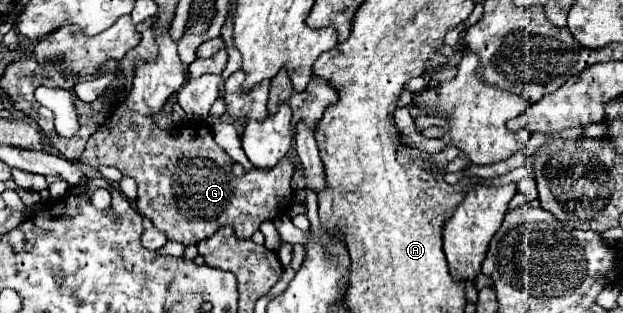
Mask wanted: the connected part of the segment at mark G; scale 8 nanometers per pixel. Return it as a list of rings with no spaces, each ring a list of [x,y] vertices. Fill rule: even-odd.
[[[126,104],[122,108],[122,118],[112,126],[110,130],[98,130],[92,134],[86,142],[86,148],[82,152],[82,162],[90,174],[96,174],[100,166],[114,166],[124,176],[134,178],[138,186],[138,198],[136,208],[142,216],[150,218],[154,228],[158,228],[162,234],[168,236],[168,240],[176,240],[184,246],[198,244],[200,240],[210,238],[218,228],[230,224],[236,230],[238,238],[250,238],[258,226],[264,220],[272,220],[278,214],[284,214],[290,208],[290,202],[294,198],[294,192],[290,188],[290,180],[294,174],[294,164],[288,158],[282,158],[272,170],[246,170],[242,178],[232,176],[232,158],[214,142],[212,130],[206,122],[188,122],[178,130],[178,136],[170,136],[166,130],[160,130],[154,122],[154,118],[134,114],[128,110]],[[138,122],[138,130],[134,130],[130,124]]]

